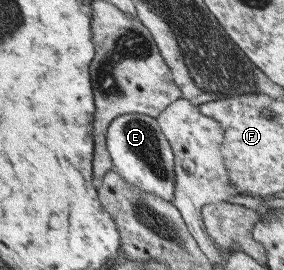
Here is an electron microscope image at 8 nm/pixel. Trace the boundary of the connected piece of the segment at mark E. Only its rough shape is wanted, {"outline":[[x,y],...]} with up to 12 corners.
{"outline":[[157,118],[109,126],[113,171],[175,199],[176,155]]}

